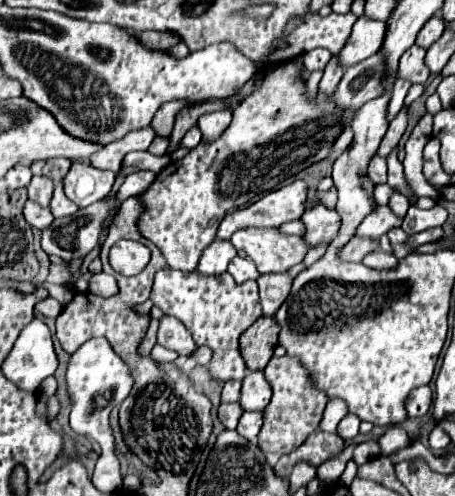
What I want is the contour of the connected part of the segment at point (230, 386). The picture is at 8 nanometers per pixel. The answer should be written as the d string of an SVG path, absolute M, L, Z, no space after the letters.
M228 380L224 384L224 390L222 390L222 402L238 402L240 398L240 388L242 388L242 382L238 380Z

